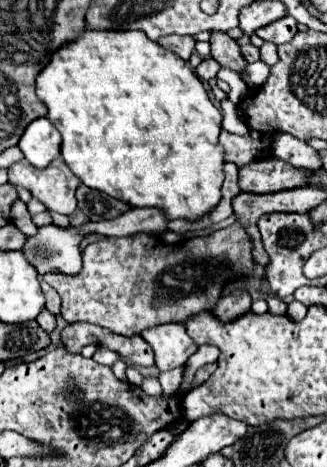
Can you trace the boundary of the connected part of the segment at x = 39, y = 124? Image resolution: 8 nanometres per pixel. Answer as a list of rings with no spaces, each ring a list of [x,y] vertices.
[[[36,118],[26,126],[18,148],[34,168],[46,168],[60,156],[60,134],[46,118]]]

